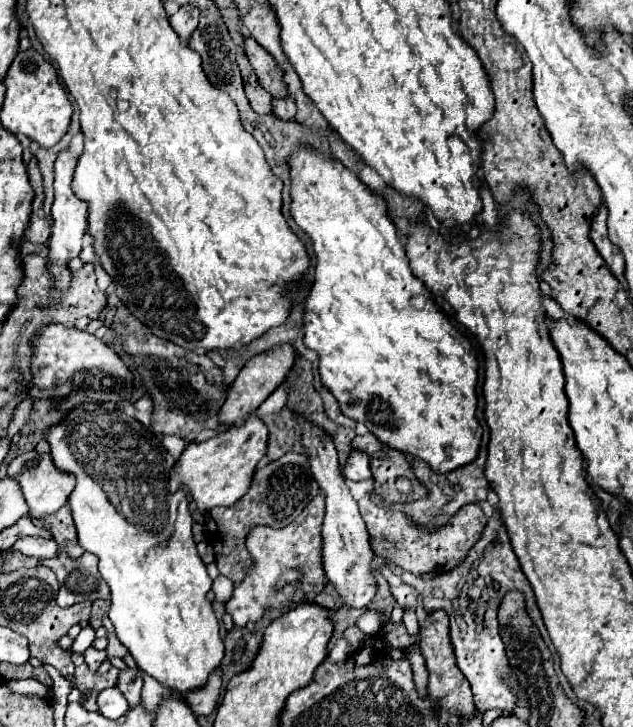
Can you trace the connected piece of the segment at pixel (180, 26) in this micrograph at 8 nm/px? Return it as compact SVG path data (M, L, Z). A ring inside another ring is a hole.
M192 4L188 6L182 6L172 18L170 18L170 24L172 28L178 32L178 36L188 42L192 32L198 28L198 20L200 20L200 10Z

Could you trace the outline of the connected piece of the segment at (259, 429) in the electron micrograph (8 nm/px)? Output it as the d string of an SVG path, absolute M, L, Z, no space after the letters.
M250 414L244 424L232 426L212 440L188 444L174 466L174 474L170 474L170 490L186 486L202 514L210 512L214 506L232 506L250 490L256 466L266 454L266 444L266 424L260 420L258 414Z

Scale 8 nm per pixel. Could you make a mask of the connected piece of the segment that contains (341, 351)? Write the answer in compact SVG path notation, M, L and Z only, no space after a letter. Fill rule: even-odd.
M298 146L290 154L290 180L290 214L310 236L316 254L316 276L304 300L302 322L304 344L320 356L322 384L340 402L344 416L366 424L390 448L412 452L438 472L472 462L482 440L482 426L476 422L476 352L432 302L424 282L412 274L384 198L374 194L342 162L326 158L310 146Z

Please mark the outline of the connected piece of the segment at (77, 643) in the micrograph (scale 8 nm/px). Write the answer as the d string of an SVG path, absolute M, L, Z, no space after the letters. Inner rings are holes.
M86 626L78 636L76 636L76 640L74 640L74 644L72 644L72 652L84 652L90 644L94 642L94 630L90 628L90 626Z

